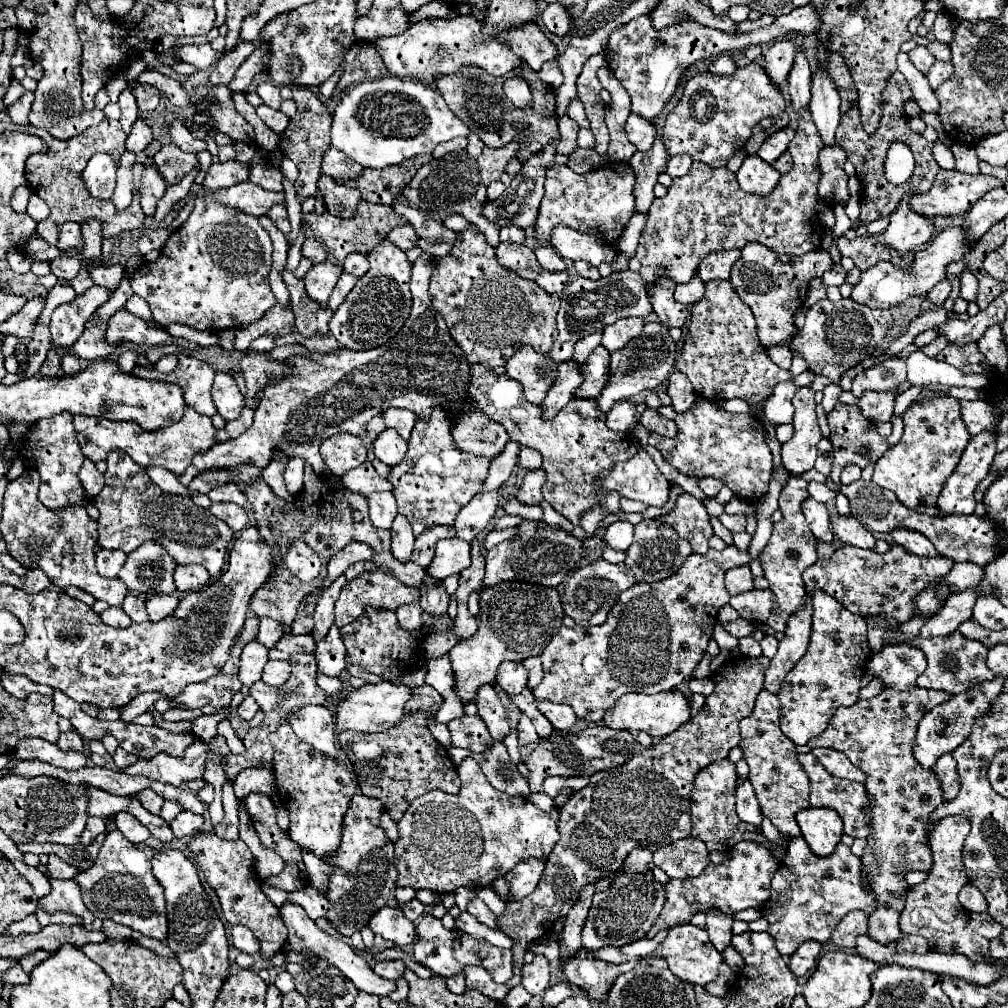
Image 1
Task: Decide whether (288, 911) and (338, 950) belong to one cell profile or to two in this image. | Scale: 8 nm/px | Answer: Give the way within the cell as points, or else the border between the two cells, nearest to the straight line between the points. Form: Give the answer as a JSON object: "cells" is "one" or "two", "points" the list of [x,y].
{"cells":"one","points":[[310,935]]}

